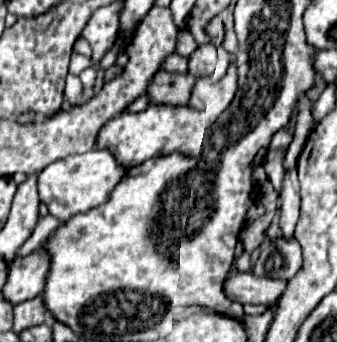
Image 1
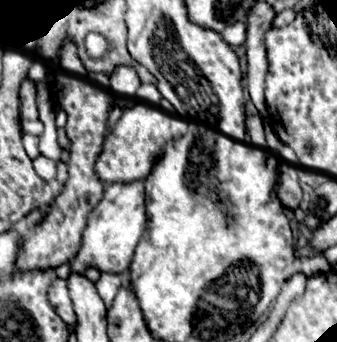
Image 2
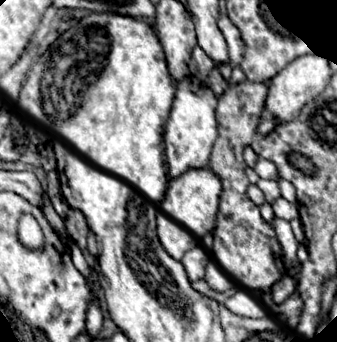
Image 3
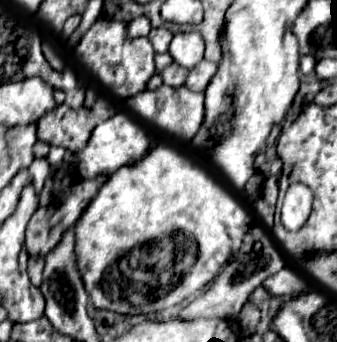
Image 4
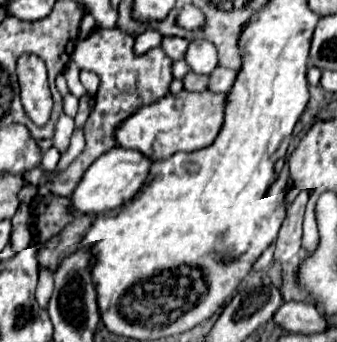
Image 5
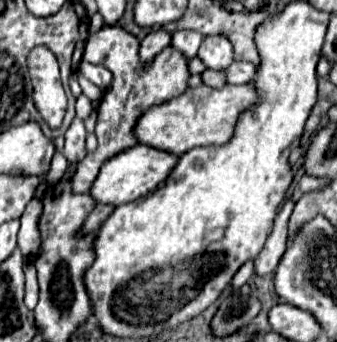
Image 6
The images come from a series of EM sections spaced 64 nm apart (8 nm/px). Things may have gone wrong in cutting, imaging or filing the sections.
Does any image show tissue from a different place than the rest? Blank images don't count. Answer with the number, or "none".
none

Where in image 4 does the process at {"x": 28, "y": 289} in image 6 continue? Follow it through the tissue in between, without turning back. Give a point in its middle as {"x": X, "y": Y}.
{"x": 35, "y": 270}

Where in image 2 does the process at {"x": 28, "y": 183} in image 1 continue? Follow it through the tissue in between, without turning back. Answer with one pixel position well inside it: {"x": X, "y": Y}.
{"x": 91, "y": 330}

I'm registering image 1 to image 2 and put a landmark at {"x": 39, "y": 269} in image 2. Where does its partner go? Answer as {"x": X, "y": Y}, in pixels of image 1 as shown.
{"x": 5, "y": 165}

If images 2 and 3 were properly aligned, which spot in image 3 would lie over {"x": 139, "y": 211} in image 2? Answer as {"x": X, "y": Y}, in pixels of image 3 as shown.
{"x": 174, "y": 139}

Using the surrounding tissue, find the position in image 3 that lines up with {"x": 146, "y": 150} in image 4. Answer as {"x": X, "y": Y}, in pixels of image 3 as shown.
{"x": 160, "y": 150}

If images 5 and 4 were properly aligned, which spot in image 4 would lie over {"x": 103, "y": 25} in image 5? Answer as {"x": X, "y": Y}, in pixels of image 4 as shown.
{"x": 86, "y": 21}

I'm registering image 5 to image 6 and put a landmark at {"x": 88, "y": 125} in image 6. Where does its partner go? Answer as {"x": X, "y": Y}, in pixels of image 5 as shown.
{"x": 77, "y": 128}

